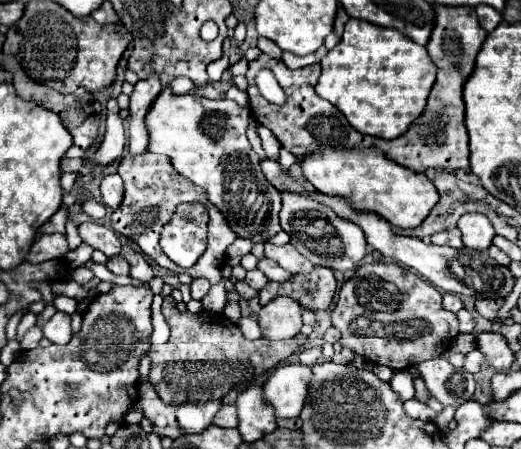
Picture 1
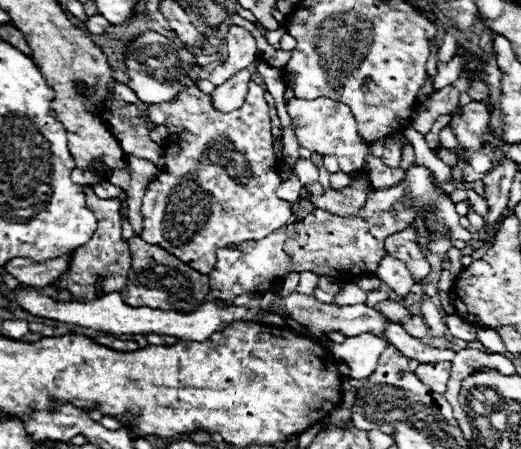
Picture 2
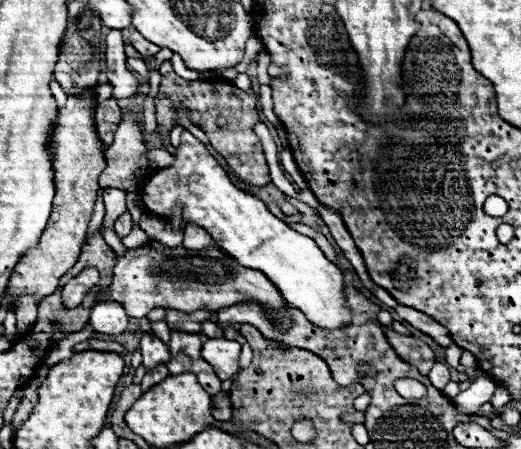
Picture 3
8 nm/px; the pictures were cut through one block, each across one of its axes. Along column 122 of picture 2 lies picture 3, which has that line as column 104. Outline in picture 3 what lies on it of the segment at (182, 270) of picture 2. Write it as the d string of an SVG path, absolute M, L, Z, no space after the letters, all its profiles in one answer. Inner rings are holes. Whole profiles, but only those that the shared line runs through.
M148 240L140 248L128 248L120 258L116 256L116 266L114 266L110 286L106 286L102 292L96 294L96 300L118 302L120 306L124 306L124 310L132 318L144 318L156 306L174 308L174 310L182 310L182 312L194 312L194 310L202 310L202 308L216 312L220 308L232 306L242 300L252 300L252 298L262 302L272 316L280 316L278 310L282 308L284 298L276 290L276 286L272 282L268 282L268 278L264 274L260 274L258 270L240 266L234 258L226 256L218 246L204 248L204 250L186 250L184 246L168 248L156 240Z

